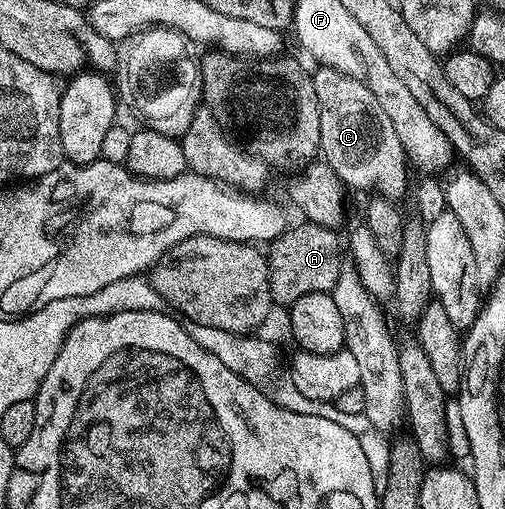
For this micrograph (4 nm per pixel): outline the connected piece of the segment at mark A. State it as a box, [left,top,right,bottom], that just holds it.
[267,221,344,307]

